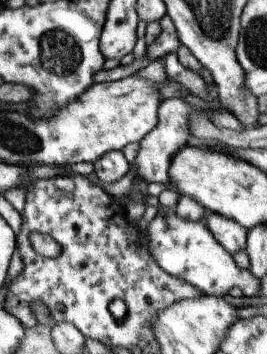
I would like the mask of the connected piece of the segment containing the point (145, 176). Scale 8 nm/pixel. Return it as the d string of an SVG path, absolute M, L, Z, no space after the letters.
M163 98L160 107L158 107L158 123L144 139L140 140L139 151L134 163L136 165L136 174L144 186L149 183L169 184L168 169L172 163L172 157L176 155L188 143L190 139L190 129L188 129L188 115L198 113L190 103L186 103L181 98Z

